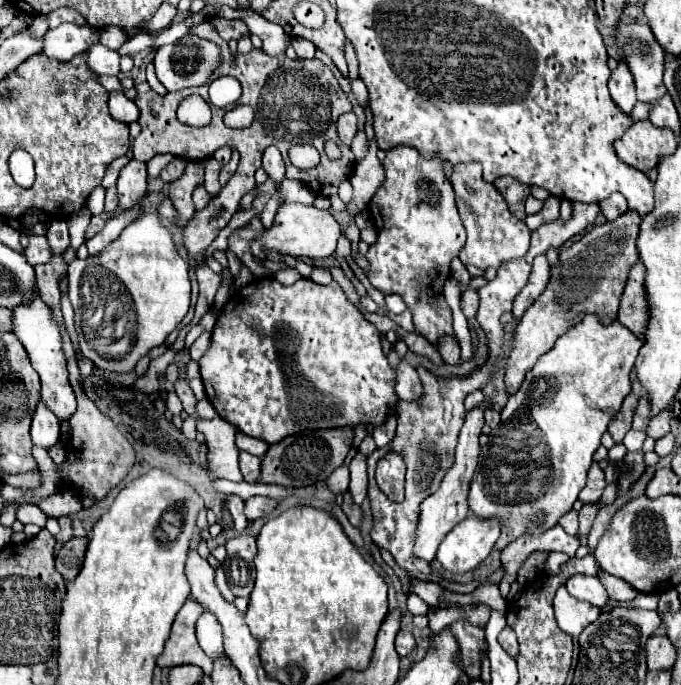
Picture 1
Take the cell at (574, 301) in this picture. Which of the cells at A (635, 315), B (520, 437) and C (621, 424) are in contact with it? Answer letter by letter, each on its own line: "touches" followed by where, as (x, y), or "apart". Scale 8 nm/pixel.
A: touches (623, 290)
B: touches (578, 323)
C: apart

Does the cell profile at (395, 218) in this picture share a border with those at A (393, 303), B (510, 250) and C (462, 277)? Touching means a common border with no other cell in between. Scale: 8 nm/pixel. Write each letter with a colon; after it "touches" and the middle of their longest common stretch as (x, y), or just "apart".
A: touches (398, 295)
B: touches (458, 215)
C: touches (449, 266)

